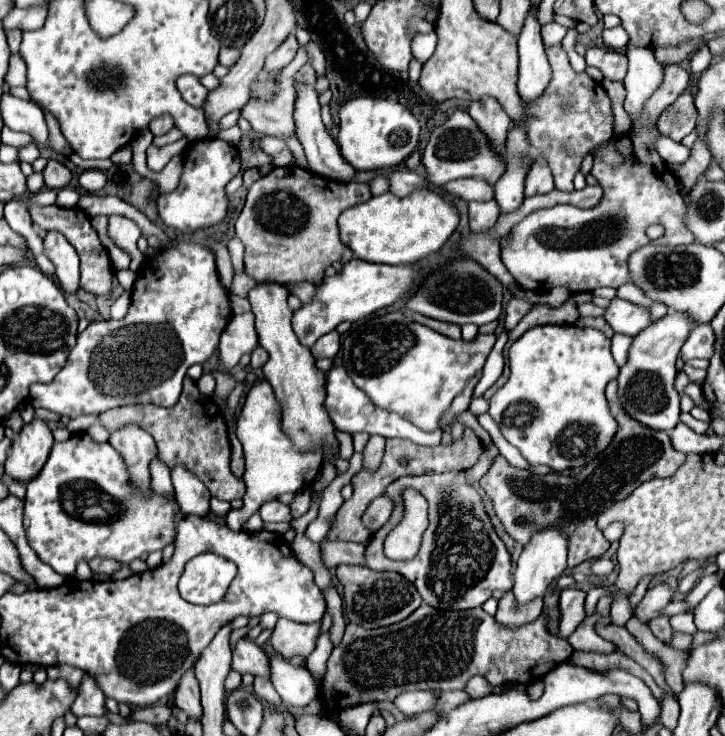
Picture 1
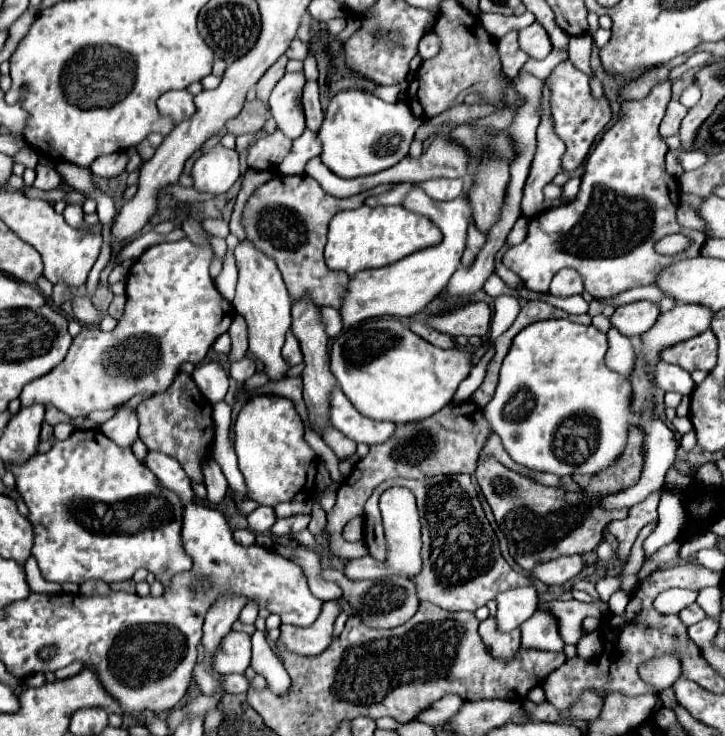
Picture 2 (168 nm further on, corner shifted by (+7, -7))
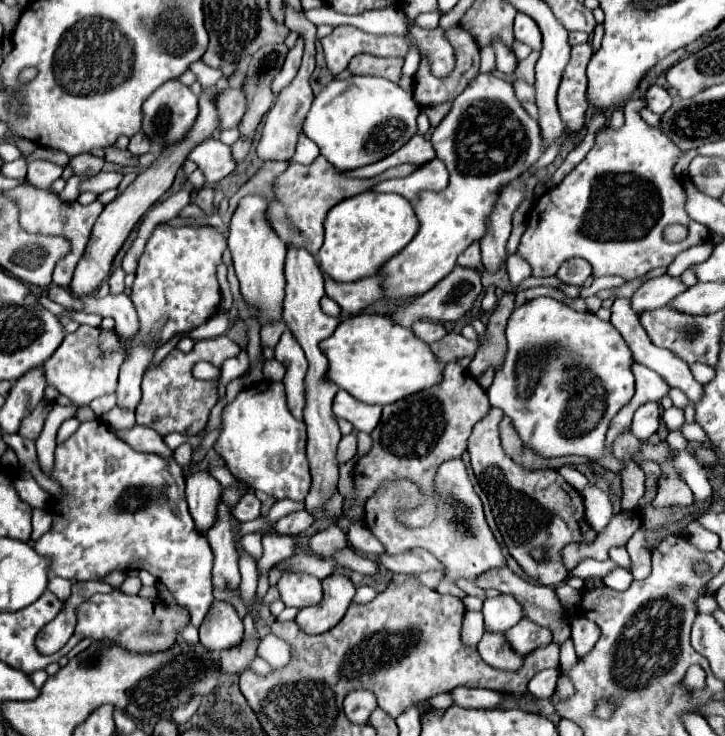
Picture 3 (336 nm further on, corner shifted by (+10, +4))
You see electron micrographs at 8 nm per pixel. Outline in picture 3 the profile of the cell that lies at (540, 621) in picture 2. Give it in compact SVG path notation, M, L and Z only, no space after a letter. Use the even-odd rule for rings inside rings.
M526 616L506 632L506 638L508 638L508 644L520 656L532 652L534 648L540 648L540 646L546 646L552 642L552 634L544 626L538 626L536 622L528 620Z

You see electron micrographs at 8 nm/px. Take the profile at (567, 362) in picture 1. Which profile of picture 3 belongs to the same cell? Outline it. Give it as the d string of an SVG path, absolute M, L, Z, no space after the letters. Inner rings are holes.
M536 298L510 314L506 326L508 352L496 370L492 386L486 390L490 404L500 408L516 426L524 446L544 458L586 456L610 472L618 472L622 462L606 450L610 420L634 396L634 376L630 372L632 352L610 322L602 322L592 312L576 312L552 298Z

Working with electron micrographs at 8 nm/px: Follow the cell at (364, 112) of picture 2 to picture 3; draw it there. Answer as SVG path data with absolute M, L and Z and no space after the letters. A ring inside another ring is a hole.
M350 76L346 80L332 80L312 102L312 108L304 122L304 134L318 144L320 154L342 172L354 170L372 162L386 158L388 154L402 148L416 134L416 118L420 114L420 106L412 100L412 92L392 84L386 78L376 76Z

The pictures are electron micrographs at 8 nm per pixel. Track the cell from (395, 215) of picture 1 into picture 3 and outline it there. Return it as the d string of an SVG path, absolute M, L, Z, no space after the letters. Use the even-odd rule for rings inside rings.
M362 192L336 204L324 220L324 244L318 260L320 268L340 282L374 276L380 264L398 254L418 232L420 222L412 204L398 194Z

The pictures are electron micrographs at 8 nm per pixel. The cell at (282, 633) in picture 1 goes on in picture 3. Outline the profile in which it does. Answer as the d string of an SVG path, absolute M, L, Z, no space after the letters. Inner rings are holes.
M338 570L322 580L324 598L318 606L308 606L298 612L296 624L306 634L324 634L334 628L346 614L350 600L356 592L352 582Z

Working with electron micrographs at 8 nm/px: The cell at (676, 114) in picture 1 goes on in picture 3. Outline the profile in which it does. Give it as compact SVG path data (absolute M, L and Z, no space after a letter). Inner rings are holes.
M652 84L648 88L646 100L648 100L648 110L652 110L658 116L662 116L672 106L672 96L658 84Z

